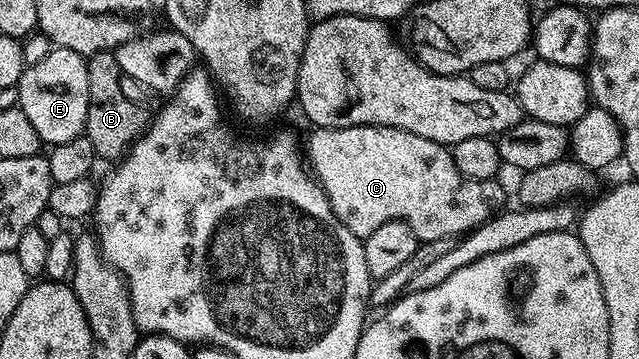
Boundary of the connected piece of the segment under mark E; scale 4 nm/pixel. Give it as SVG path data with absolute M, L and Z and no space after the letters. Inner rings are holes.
M51 47L44 58L35 64L27 64L16 89L17 107L28 114L36 134L43 145L53 146L70 142L83 135L88 114L88 70L87 57L67 48Z

